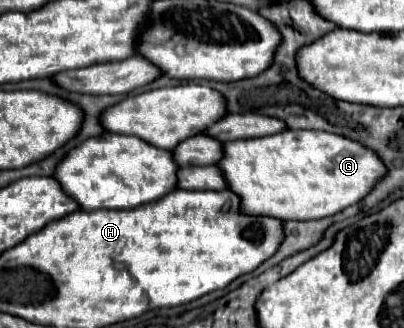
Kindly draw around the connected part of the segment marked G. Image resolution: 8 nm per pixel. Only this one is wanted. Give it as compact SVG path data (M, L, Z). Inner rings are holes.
M284 130L264 138L234 140L224 144L226 152L218 164L226 176L228 188L242 198L242 212L276 216L280 220L316 220L342 212L344 208L364 200L382 176L386 176L386 166L376 152L370 148L346 140L346 136L330 134L322 130Z

